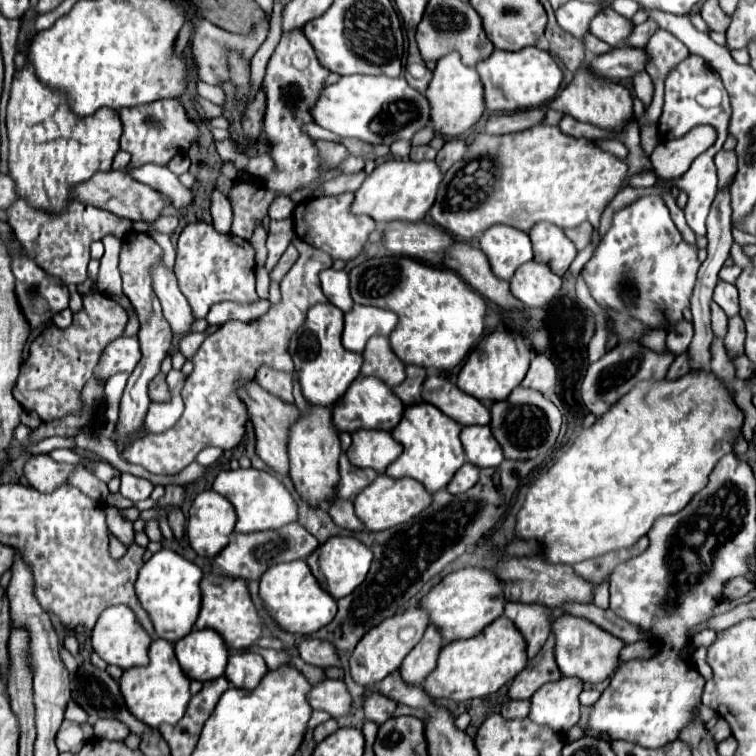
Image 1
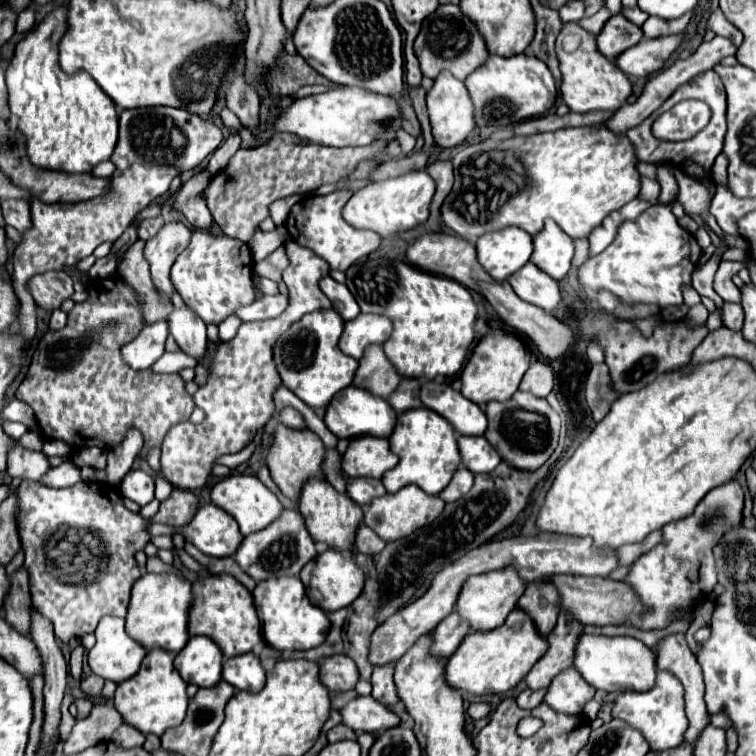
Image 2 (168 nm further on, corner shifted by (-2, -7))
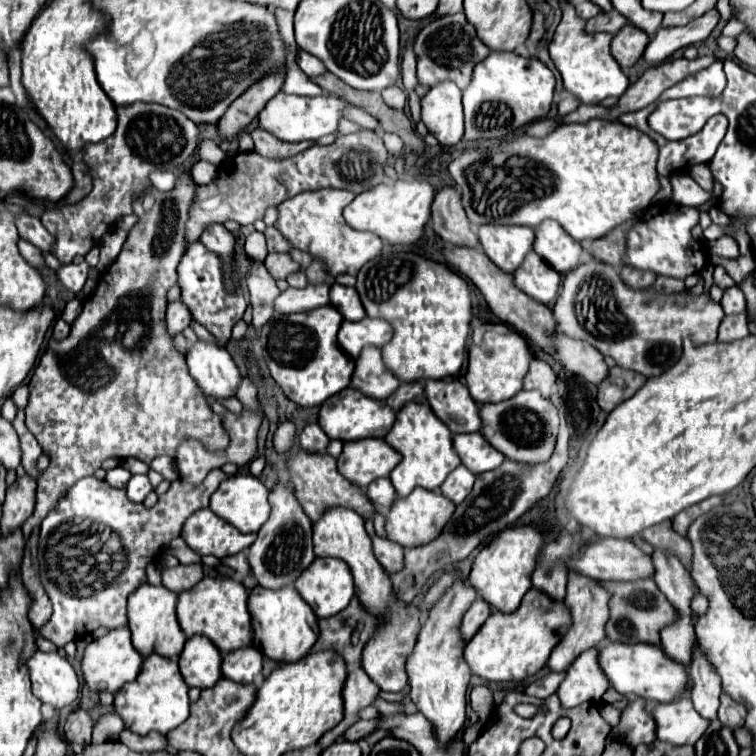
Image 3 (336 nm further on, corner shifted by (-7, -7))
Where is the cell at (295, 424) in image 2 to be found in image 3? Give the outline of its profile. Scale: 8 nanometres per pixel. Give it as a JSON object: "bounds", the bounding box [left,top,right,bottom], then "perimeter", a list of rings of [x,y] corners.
{"bounds":[298,424,330,452],"perimeter":[[[306,424],[298,440],[300,440],[300,446],[310,452],[326,452],[326,446],[330,442],[330,438],[324,434],[324,430],[318,424]]]}

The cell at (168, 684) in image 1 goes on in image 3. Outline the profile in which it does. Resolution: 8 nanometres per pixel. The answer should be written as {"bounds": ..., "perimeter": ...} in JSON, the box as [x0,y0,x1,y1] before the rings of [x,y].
{"bounds":[114,654,188,734],"perimeter":[[[150,654],[142,662],[142,670],[134,682],[128,682],[114,694],[114,710],[124,720],[126,728],[136,734],[148,734],[152,730],[168,734],[188,718],[188,686],[178,670],[178,662],[160,654]]]}

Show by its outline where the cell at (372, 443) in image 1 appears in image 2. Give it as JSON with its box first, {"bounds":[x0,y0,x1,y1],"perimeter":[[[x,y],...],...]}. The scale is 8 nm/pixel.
{"bounds":[341,438,399,478],"perimeter":[[[353,438],[341,458],[341,468],[349,478],[381,478],[397,466],[399,458],[391,452],[385,438]]]}

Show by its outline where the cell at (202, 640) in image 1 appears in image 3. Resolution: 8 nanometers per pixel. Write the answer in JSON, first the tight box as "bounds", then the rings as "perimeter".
{"bounds":[180,638,222,688],"perimeter":[[[188,638],[180,654],[180,672],[188,686],[210,688],[222,678],[222,654],[208,638]]]}

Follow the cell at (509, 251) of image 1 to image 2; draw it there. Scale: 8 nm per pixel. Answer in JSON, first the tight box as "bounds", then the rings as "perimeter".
{"bounds":[477,228,531,280],"perimeter":[[[503,228],[487,232],[477,240],[479,264],[495,280],[507,280],[515,270],[525,266],[531,258],[531,236],[521,228]]]}

